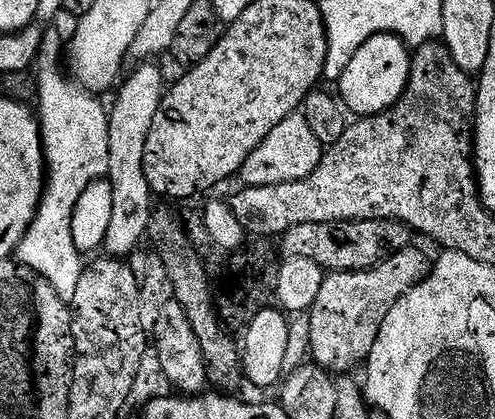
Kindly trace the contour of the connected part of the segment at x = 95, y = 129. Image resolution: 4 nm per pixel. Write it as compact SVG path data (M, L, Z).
M47 25L43 29L41 44L34 63L38 80L38 120L42 129L42 154L44 157L44 187L38 208L34 211L31 221L22 241L18 243L16 253L17 263L30 268L38 276L43 276L52 286L59 298L68 306L72 298L76 298L76 286L80 282L80 274L84 267L83 253L78 251L76 242L72 242L72 214L76 210L76 202L80 202L80 194L88 190L88 186L97 180L109 177L108 170L108 130L110 122L106 108L97 101L93 93L76 84L64 71L64 41L57 28Z

